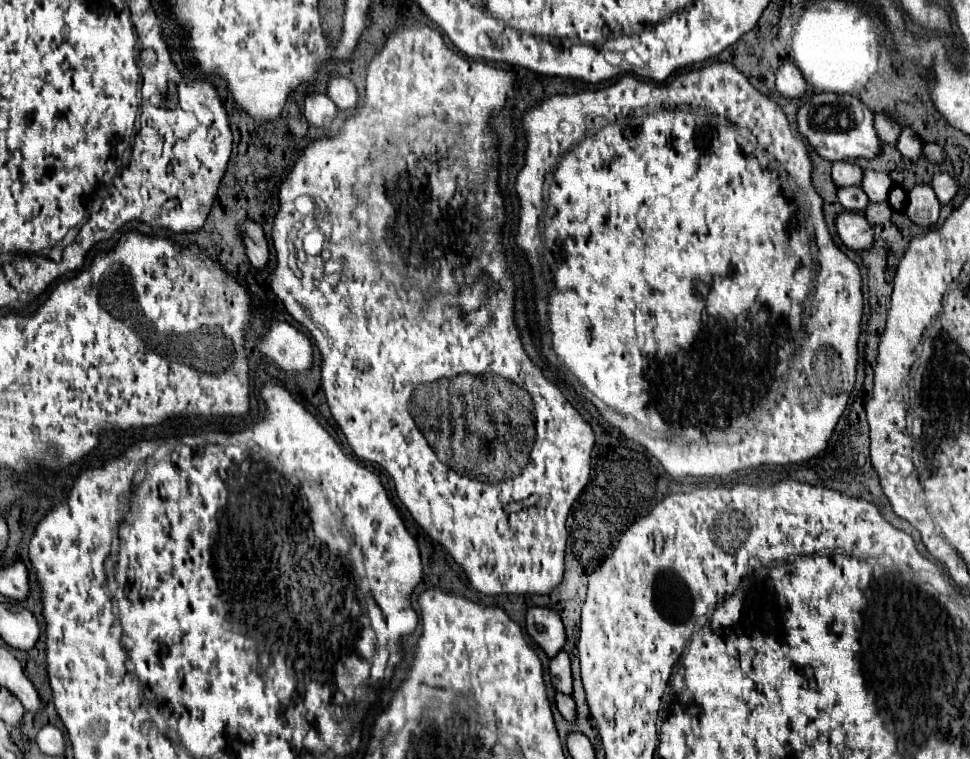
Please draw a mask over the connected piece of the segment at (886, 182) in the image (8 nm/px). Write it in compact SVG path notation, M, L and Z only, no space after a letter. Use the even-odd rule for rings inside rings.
M866 172L862 180L862 188L868 194L870 202L886 202L894 184L886 172Z

